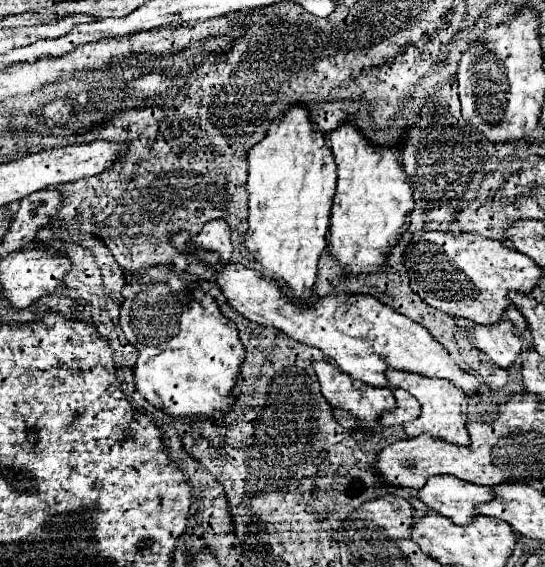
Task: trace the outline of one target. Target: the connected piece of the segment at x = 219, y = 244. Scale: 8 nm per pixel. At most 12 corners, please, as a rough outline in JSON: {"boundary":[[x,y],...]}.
{"boundary":[[223,218],[203,226],[193,246],[221,254],[229,262],[231,230]]}

